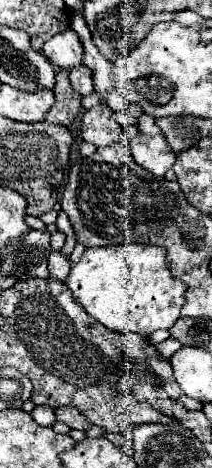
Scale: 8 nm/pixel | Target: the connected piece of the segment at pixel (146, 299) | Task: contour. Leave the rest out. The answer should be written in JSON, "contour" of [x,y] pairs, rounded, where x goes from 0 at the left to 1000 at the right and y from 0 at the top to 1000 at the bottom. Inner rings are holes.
{"contour":[[[566,521],[406,530],[377,560],[340,568],[302,603],[396,662],[538,709],[642,709],[708,718],[745,701],[802,705],[849,679],[877,611],[811,594],[755,526]]]}

